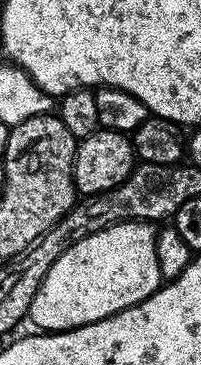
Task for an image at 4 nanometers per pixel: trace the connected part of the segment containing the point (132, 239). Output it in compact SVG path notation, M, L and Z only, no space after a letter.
M120 221L117 225L86 235L78 243L62 251L50 271L46 271L46 279L42 279L28 308L27 320L33 321L37 330L60 333L64 329L77 329L90 323L98 323L126 307L142 303L150 295L154 295L162 284L158 271L158 255L154 255L156 235L157 230L142 221Z

